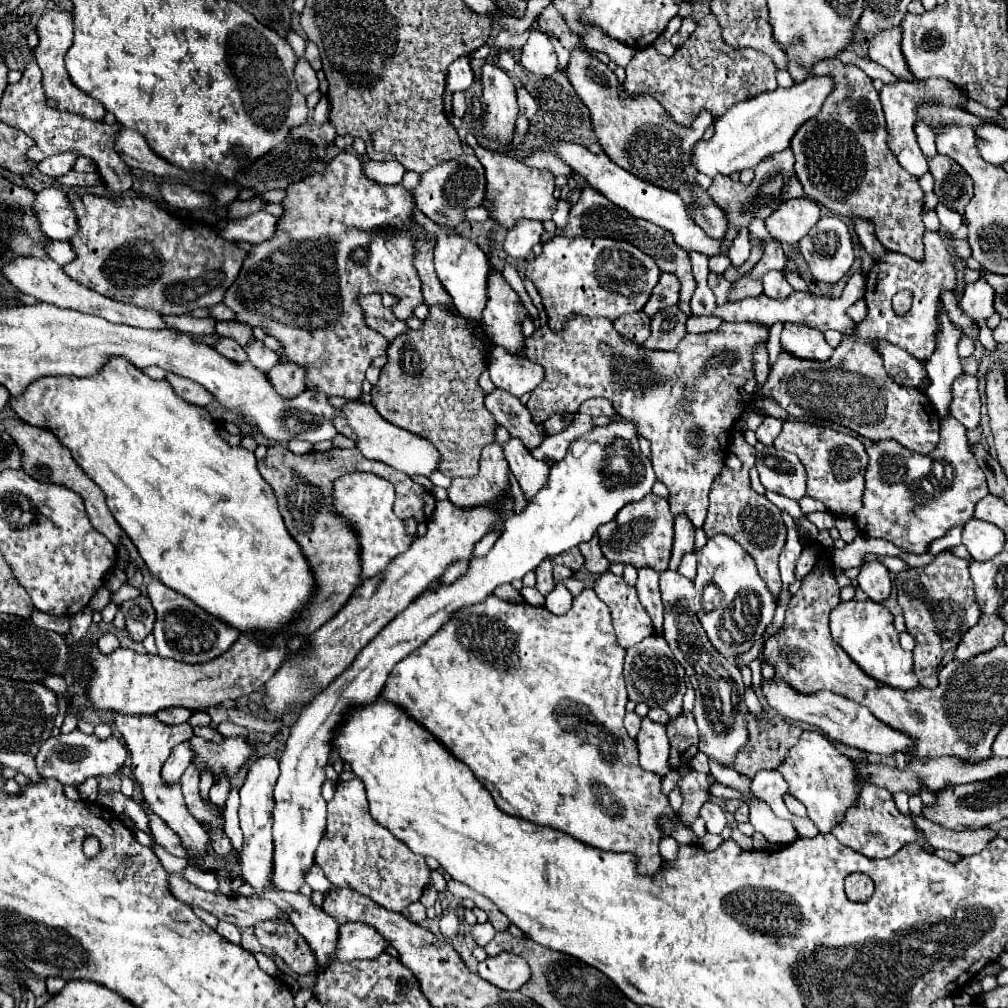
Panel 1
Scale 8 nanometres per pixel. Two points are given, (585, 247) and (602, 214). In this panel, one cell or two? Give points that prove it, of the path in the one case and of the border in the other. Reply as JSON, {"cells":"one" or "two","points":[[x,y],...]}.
{"cells":"two","points":[[543,244],[548,242],[553,236],[584,236],[585,238],[592,239],[605,237],[630,242],[639,250],[645,252]]}

